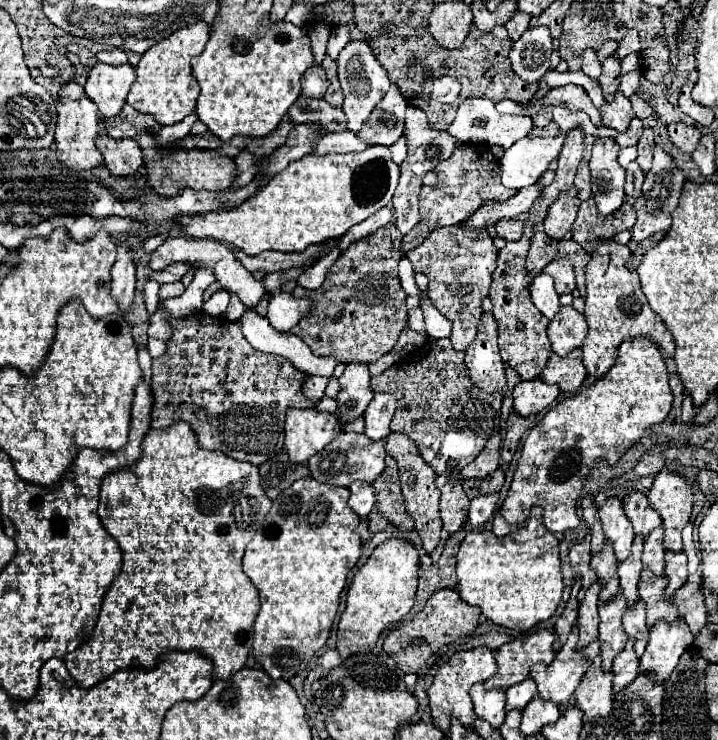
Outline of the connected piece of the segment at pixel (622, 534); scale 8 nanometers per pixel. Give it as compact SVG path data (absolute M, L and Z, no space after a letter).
M609 498L603 508L599 510L601 516L601 526L603 526L603 534L605 540L611 542L613 552L617 562L625 562L625 558L629 558L631 554L631 544L633 544L633 528L631 522L627 520L625 512L623 512L623 504L619 498Z

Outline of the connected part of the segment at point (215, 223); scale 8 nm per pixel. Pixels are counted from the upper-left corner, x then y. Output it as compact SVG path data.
M369 146L353 154L327 154L327 156L307 154L301 160L291 162L283 172L275 174L267 186L263 186L241 206L225 212L177 216L177 224L181 226L183 232L187 232L193 238L209 238L225 242L229 246L243 250L249 256L257 256L265 250L301 252L309 244L323 242L329 238L341 238L351 226L363 222L373 212L387 206L393 198L397 182L399 182L399 164L391 160L391 152L387 146Z

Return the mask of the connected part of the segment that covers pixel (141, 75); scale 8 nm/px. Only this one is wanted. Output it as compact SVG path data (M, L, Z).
M197 22L173 32L169 38L151 46L139 60L135 72L137 80L131 86L127 96L127 104L143 114L155 116L159 124L177 124L187 114L195 110L195 102L199 96L199 82L193 76L191 60L205 50L209 40L209 26L205 22Z

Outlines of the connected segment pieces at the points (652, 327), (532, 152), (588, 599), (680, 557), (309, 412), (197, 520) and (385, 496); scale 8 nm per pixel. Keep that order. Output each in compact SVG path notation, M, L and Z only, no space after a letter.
M601 242L591 254L591 262L585 270L587 274L587 298L585 298L585 320L589 324L589 334L583 342L583 364L595 380L603 378L609 368L615 364L617 348L623 340L633 338L649 338L659 348L665 350L667 356L675 354L675 342L671 332L665 328L661 318L649 308L647 298L641 292L639 276L635 270L627 268L631 258L631 250L627 246L615 242Z
M565 134L555 138L521 138L501 158L501 182L505 188L521 190L539 180L561 152Z
M595 582L591 584L591 588L587 590L581 606L579 606L579 642L577 642L577 650L583 650L587 644L591 644L593 640L597 640L599 632L597 632L597 624L599 624L599 616L597 616L597 600L599 600L599 588L601 584Z
M665 552L665 576L669 580L665 588L665 596L673 596L675 590L679 590L687 582L687 556L683 552L673 554Z
M315 408L289 410L285 420L285 450L293 464L305 464L337 436L337 418Z
M175 422L165 430L149 430L141 448L143 448L143 458L137 464L133 464L129 470L109 474L101 484L99 518L101 518L105 530L117 540L119 548L123 552L123 568L103 598L101 614L99 614L99 620L95 624L95 630L93 630L89 642L85 642L77 650L65 654L65 658L63 658L69 674L73 676L73 680L77 682L79 688L91 688L91 686L99 684L101 680L113 676L113 672L123 670L123 668L151 670L161 662L163 654L167 654L167 652L189 652L189 650L195 650L195 652L203 654L207 660L211 660L213 680L223 680L225 676L231 676L233 672L239 672L245 666L251 644L253 644L253 624L255 624L257 610L259 610L259 592L253 586L253 582L243 574L241 560L243 560L243 550L245 550L247 542L253 538L253 534L257 530L257 524L261 524L265 520L265 516L271 508L271 500L265 496L265 492L261 488L259 468L249 464L249 462L237 462L237 460L233 460L221 452L199 448L191 426L185 422Z
M387 456L387 466L385 470L377 476L373 482L375 496L377 496L377 508L385 520L389 520L391 526L395 526L399 532L411 532L413 530L413 520L405 512L403 496L401 496L401 482L399 482L399 472L397 464L391 456Z

